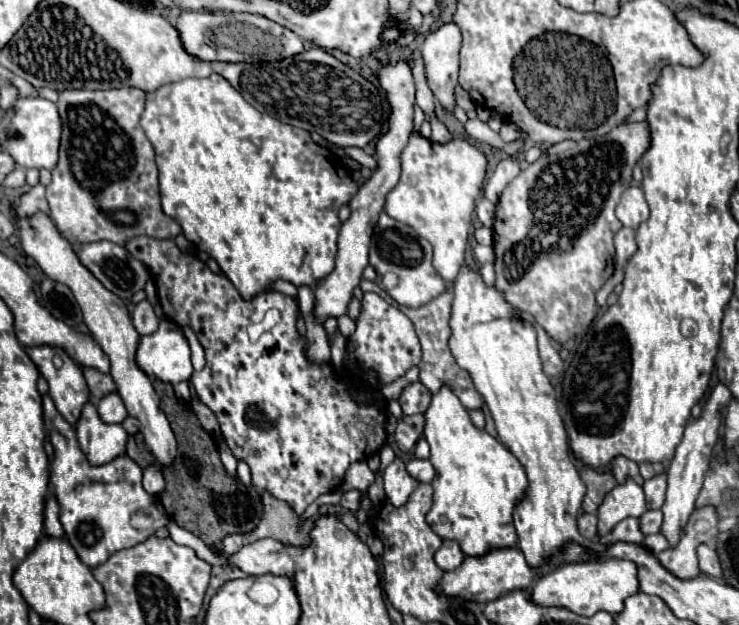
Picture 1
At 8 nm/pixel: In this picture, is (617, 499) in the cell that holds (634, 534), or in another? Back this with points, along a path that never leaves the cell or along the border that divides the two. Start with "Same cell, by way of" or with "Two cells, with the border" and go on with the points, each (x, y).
Two cells, with the border (598, 536), (605, 536), (607, 533), (610, 533), (617, 523), (620, 523), (627, 517), (640, 518)

